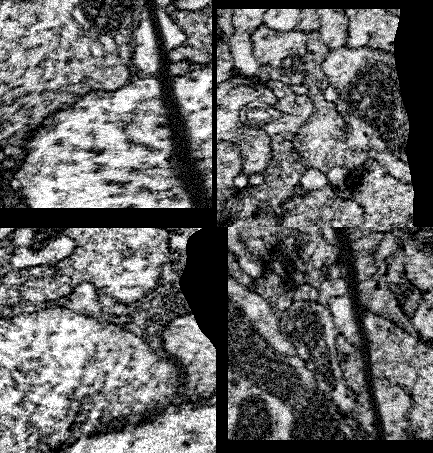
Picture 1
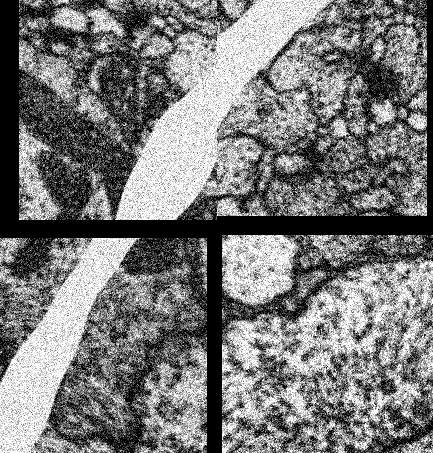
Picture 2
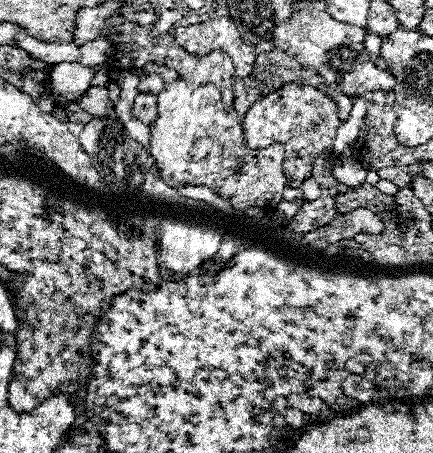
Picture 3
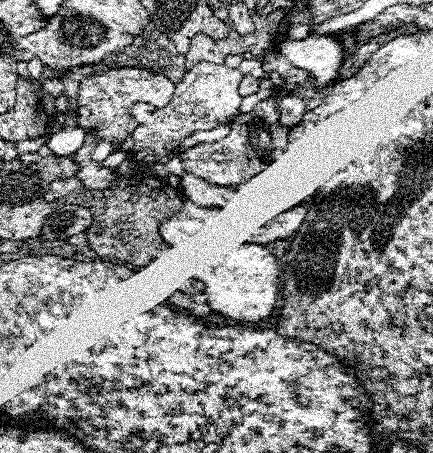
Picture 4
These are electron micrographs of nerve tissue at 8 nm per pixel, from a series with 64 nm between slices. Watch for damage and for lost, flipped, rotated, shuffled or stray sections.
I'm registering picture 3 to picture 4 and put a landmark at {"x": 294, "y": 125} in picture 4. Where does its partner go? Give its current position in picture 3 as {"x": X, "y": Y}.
{"x": 101, "y": 167}

